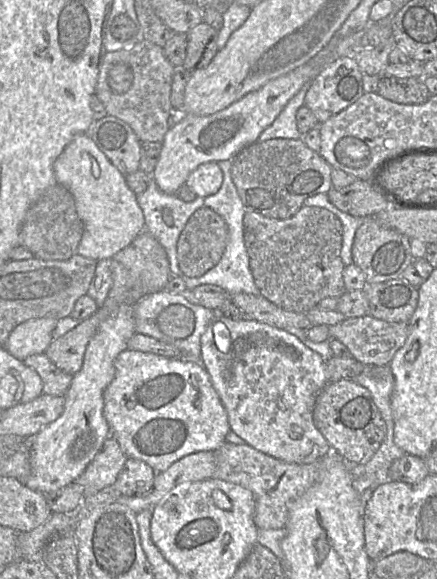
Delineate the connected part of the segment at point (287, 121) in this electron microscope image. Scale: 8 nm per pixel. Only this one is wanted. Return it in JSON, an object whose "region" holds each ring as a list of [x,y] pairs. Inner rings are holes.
{"region":[[[311,82],[305,84],[296,95],[285,105],[273,123],[268,126],[258,137],[257,141],[266,141],[274,138],[299,139],[303,134],[299,131],[296,121],[298,109],[305,105],[306,94]]]}

